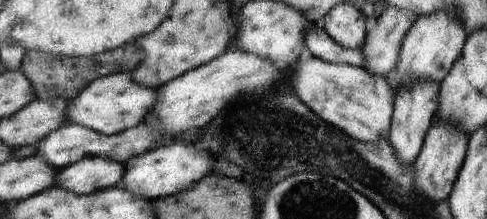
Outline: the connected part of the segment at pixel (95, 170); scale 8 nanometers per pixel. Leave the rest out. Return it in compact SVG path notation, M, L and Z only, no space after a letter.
M91 156L58 170L54 186L73 194L93 194L119 185L124 176L125 166L121 162Z

